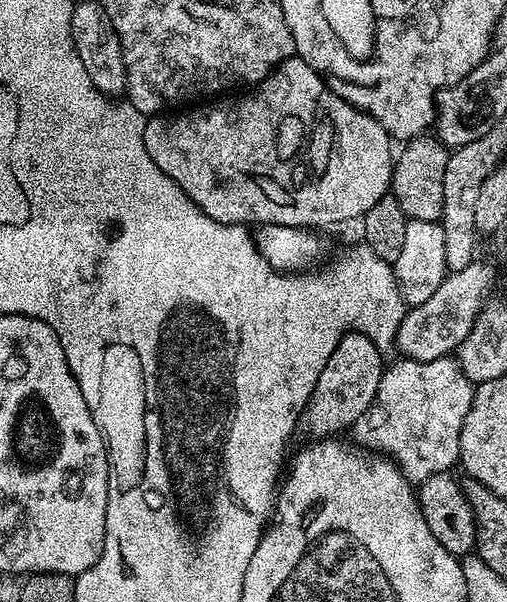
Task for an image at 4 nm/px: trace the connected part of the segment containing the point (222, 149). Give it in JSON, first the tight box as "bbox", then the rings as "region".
{"bbox":[145,56,395,226],"region":[[[290,56],[272,70],[266,78],[242,102],[237,102],[229,111],[217,110],[214,114],[208,114],[205,110],[197,110],[194,114],[173,114],[170,118],[166,116],[153,116],[145,124],[145,147],[155,160],[155,164],[183,192],[191,201],[197,205],[204,214],[209,214],[216,222],[226,224],[264,224],[267,226],[333,226],[336,222],[349,222],[360,219],[375,204],[375,200],[386,197],[390,193],[393,181],[393,163],[395,161],[394,151],[389,151],[391,139],[389,134],[363,110],[358,110],[350,102],[345,102],[334,91],[329,89],[326,79],[318,74],[316,70],[303,61],[302,58]]]}

